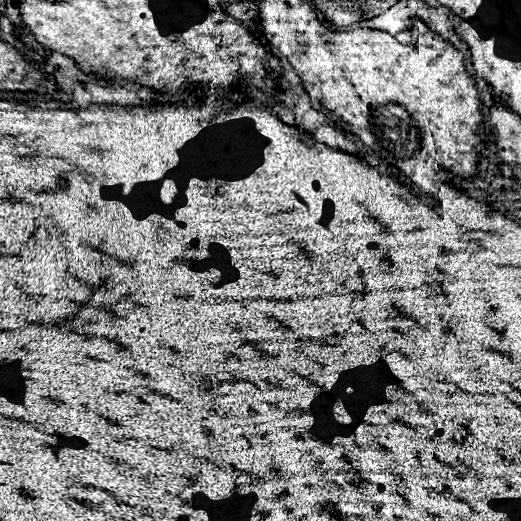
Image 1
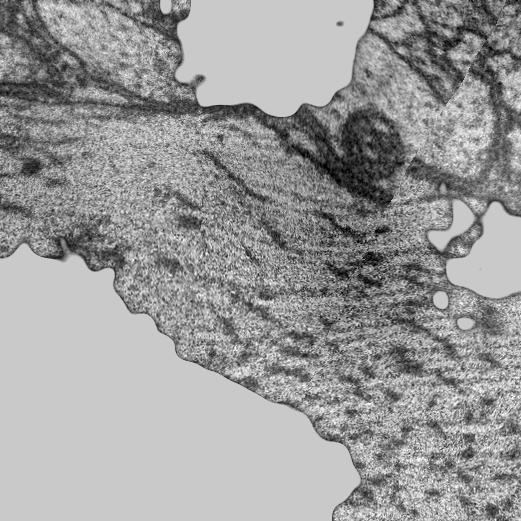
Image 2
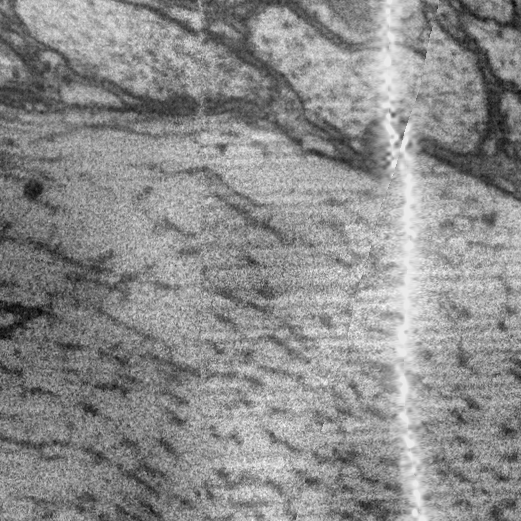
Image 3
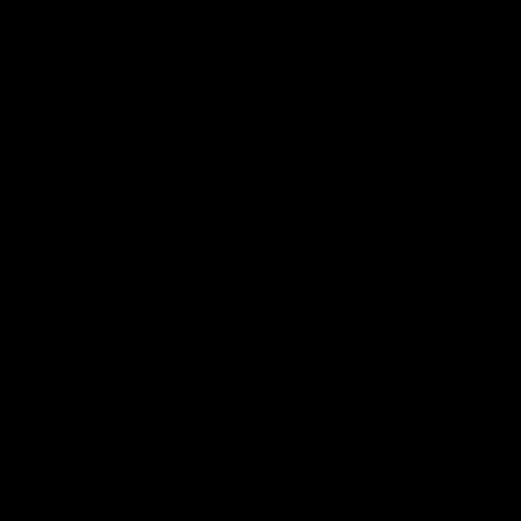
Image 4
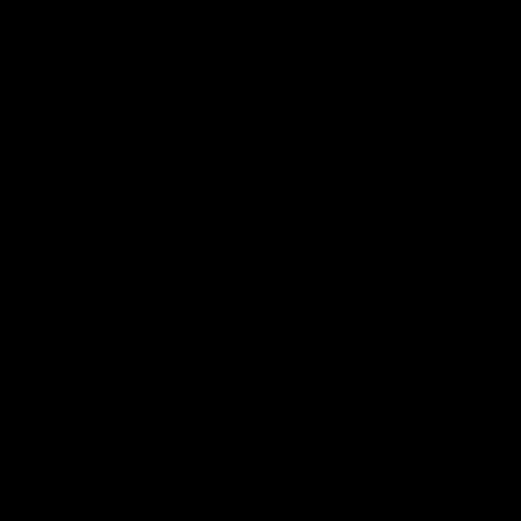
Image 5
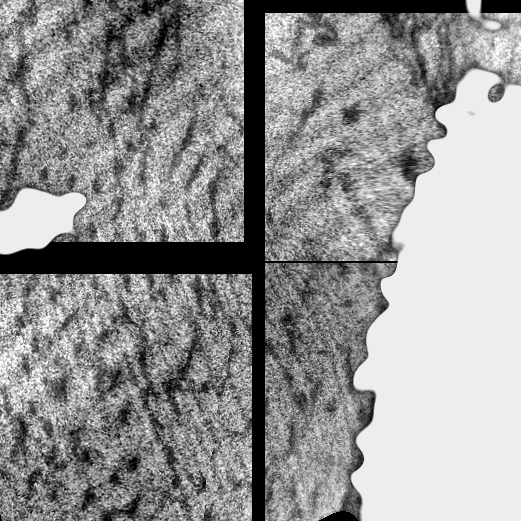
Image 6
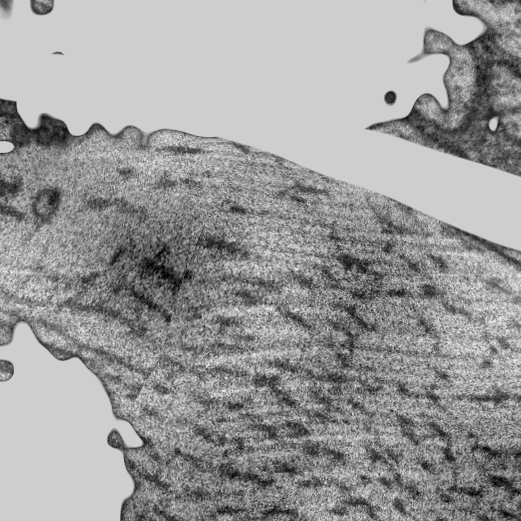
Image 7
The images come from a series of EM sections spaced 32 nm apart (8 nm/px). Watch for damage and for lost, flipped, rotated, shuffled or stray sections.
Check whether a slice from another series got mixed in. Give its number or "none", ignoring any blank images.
none

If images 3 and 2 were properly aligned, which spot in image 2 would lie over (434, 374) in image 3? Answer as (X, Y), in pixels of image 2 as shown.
(455, 367)

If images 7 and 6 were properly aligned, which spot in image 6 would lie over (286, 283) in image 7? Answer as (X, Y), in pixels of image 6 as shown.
(224, 313)

